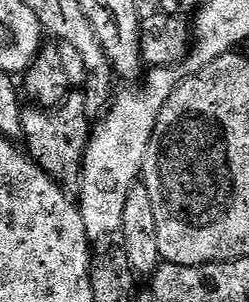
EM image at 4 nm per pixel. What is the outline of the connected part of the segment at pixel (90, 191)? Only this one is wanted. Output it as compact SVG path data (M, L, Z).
M177 67L152 68L144 76L140 84L142 87L138 91L118 90L109 112L92 128L79 184L79 206L90 244L105 243L112 235L117 237L122 234L121 226L128 194L142 178L147 149L151 145L159 113L163 113L163 107L183 82L183 75L179 72Z

